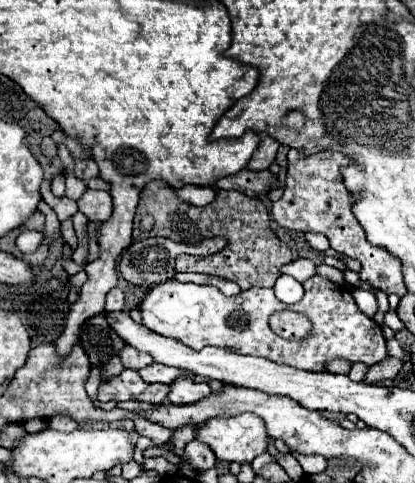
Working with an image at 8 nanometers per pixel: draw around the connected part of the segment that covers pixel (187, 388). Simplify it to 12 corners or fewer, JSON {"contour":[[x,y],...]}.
{"contour":[[178,378],[170,384],[172,404],[194,404],[210,396],[206,382]]}

